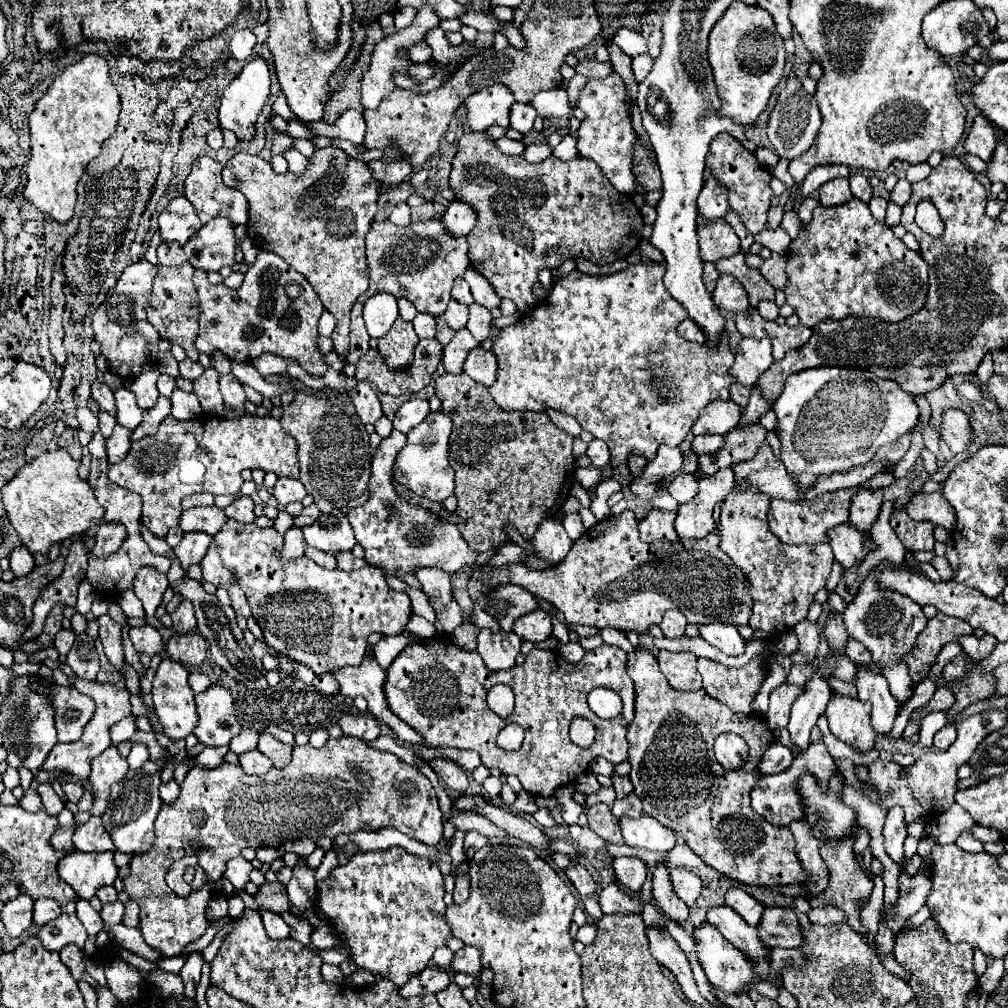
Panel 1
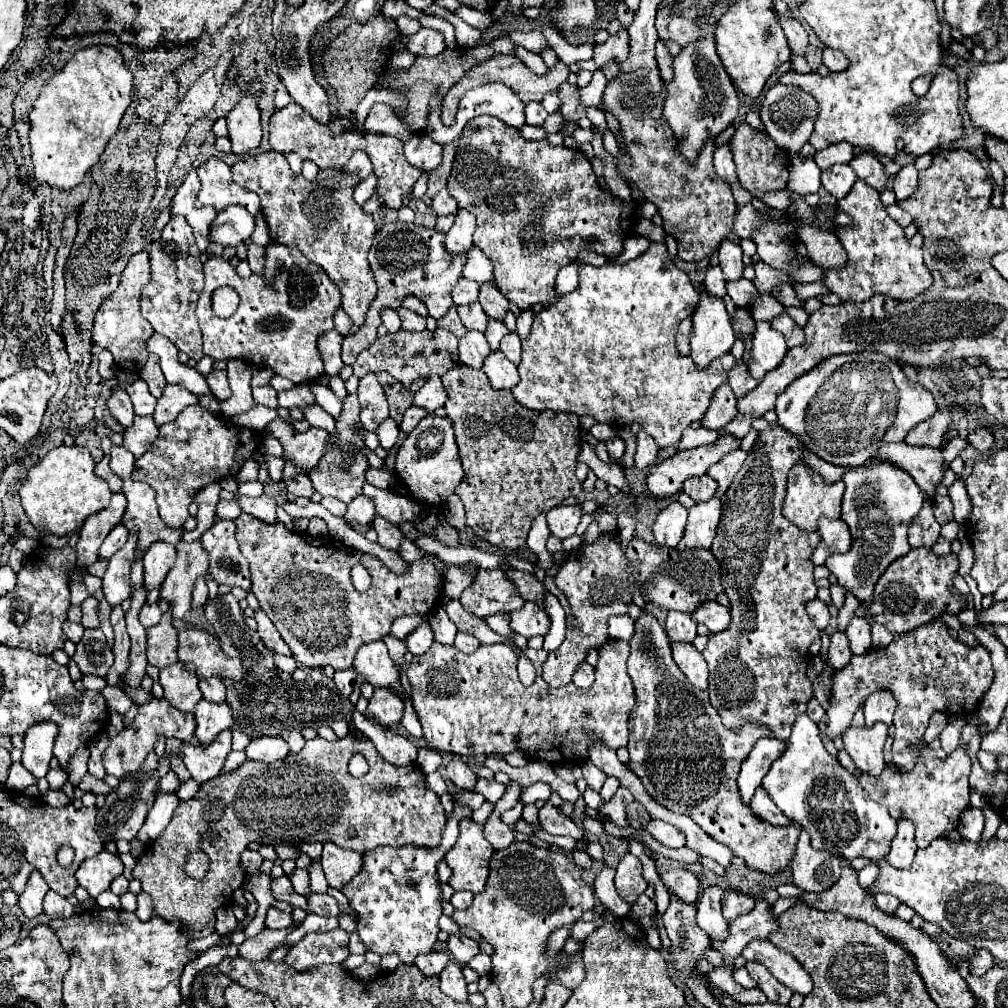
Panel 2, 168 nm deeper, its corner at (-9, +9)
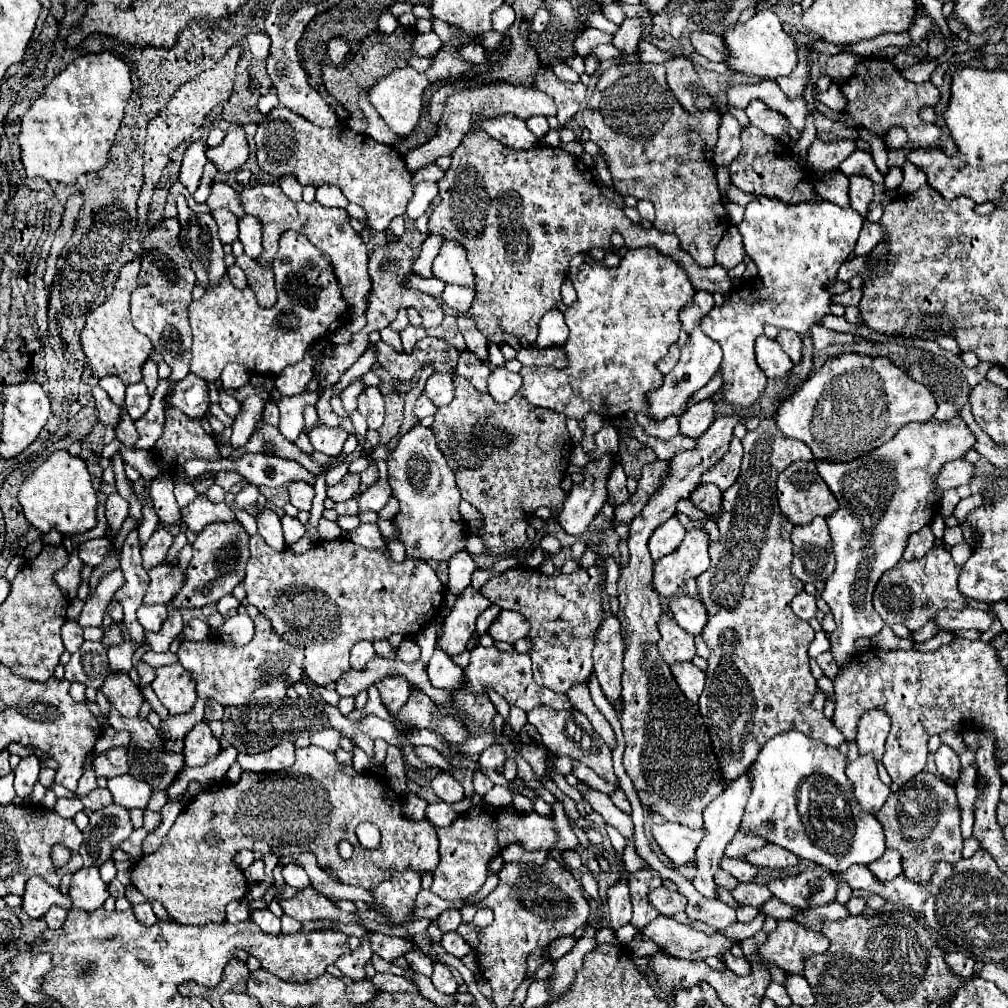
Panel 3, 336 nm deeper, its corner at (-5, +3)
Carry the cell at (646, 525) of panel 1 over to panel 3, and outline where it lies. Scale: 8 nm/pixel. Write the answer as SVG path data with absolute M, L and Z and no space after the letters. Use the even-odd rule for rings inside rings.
M672 516L670 520L666 520L658 530L654 530L654 534L650 536L648 548L652 554L652 560L660 560L662 556L674 552L678 548L678 544L682 542L686 530L680 524L680 520L676 516Z

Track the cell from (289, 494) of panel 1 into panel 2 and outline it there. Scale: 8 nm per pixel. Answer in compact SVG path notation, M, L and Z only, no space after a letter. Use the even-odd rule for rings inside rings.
M294 476L294 478L286 480L286 490L292 496L304 496L304 498L312 498L312 494L314 494L314 486L308 476Z

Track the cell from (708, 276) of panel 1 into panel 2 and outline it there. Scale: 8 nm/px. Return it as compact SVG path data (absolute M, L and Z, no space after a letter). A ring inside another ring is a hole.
M718 266L708 268L706 278L704 278L704 288L714 298L724 298L726 296L726 280L724 280L724 274Z

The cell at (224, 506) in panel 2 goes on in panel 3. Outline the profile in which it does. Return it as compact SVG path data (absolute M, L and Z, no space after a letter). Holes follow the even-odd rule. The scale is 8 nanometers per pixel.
M248 486L248 488L244 488L244 490L236 496L236 506L238 506L238 508L246 508L246 506L254 504L256 498L258 498L258 488L256 488L256 486Z

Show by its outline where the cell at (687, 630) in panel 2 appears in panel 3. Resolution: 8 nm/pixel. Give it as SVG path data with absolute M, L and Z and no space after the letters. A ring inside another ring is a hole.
M662 618L660 624L660 640L658 640L658 650L664 658L664 662L670 666L672 662L682 662L682 660L692 660L696 654L694 648L694 636L684 632L676 620Z

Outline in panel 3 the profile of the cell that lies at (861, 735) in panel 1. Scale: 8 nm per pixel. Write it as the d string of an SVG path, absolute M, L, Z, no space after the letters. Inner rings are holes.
M858 756L858 760L848 762L846 776L852 780L856 800L866 812L878 810L890 796L890 788L880 780L872 756Z

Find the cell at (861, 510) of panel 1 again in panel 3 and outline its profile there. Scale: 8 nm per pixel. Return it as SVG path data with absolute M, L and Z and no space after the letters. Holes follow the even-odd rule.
M956 416L948 422L930 420L924 424L916 424L916 422L906 424L904 428L900 428L900 432L890 442L882 444L868 456L856 458L852 462L842 462L842 464L816 462L820 476L824 478L824 482L828 484L828 488L832 490L832 494L836 496L836 500L840 504L840 508L832 516L826 518L830 536L834 542L832 550L836 556L836 568L834 568L832 576L826 580L826 588L822 592L822 598L830 606L836 626L838 626L832 632L830 652L840 668L844 668L850 662L850 658L854 654L856 638L874 636L876 632L880 632L884 628L882 618L872 608L872 592L874 592L878 580L882 578L882 574L900 562L908 536L932 522L932 518L936 514L936 504L938 504L932 478L942 468L942 464L962 458L974 446L974 442L976 440L974 440L972 432L966 428L964 420L960 416Z

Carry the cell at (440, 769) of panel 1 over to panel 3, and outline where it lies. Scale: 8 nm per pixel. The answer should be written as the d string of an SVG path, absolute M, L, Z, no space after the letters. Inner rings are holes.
M438 772L436 778L432 780L432 788L434 788L436 796L448 804L460 802L464 798L464 788L450 772Z

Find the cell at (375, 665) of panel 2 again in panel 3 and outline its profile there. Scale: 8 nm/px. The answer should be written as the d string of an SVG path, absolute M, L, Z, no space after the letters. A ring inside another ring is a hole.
M358 642L350 654L350 666L354 670L364 670L368 660L372 660L374 656L376 656L376 650L374 650L372 642Z

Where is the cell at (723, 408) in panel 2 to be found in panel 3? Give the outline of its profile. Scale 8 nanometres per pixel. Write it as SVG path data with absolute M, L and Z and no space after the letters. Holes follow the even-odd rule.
M702 400L702 402L698 402L698 404L694 404L694 406L690 406L686 412L684 412L684 416L678 420L678 426L680 426L680 434L684 434L684 436L690 436L690 438L698 438L698 436L702 436L708 428L710 428L710 424L712 424L712 420L716 420L716 412L714 412L714 400Z

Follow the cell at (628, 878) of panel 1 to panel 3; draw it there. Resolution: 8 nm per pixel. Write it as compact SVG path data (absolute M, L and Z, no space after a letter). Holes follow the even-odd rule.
M620 878L608 888L608 918L614 930L630 922L632 902L630 902L630 892L628 892L628 880Z

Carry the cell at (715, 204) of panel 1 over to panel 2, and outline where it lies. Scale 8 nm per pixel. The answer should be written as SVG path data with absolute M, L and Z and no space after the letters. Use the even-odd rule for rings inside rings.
M724 142L722 146L718 146L714 150L714 168L716 168L716 174L720 178L724 178L726 182L734 182L736 180L736 166L734 166L728 142Z

